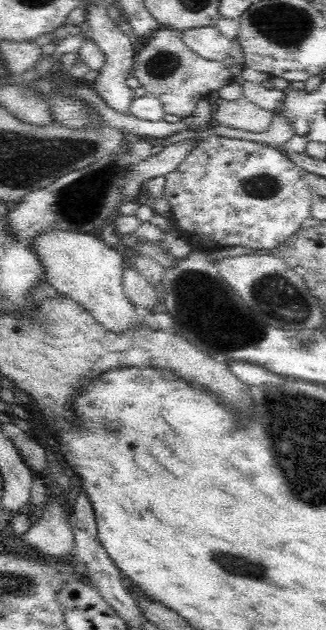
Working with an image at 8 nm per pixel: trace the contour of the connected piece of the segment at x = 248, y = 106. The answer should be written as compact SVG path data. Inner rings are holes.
M246 96L233 101L218 100L218 109L213 113L220 125L233 129L263 133L272 123L274 112L252 103Z

